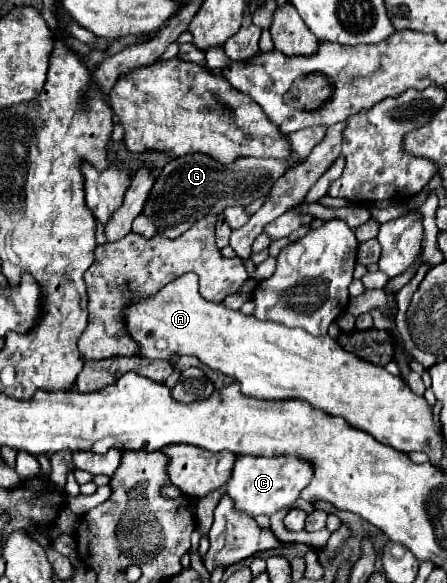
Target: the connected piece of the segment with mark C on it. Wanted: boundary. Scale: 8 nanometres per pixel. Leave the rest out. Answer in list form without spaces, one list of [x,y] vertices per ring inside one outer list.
[[[240,454],[232,468],[232,478],[228,480],[228,496],[234,500],[236,508],[244,514],[270,516],[276,510],[292,504],[300,496],[300,492],[310,484],[312,476],[314,476],[314,466],[310,460],[304,458],[296,458],[296,456],[264,458],[264,456]]]

